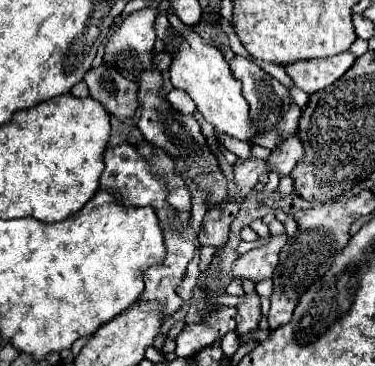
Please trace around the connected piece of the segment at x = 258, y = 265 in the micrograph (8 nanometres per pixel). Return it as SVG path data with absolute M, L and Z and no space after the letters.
M286 233L270 235L270 241L266 245L244 253L236 261L236 265L232 267L232 277L252 279L254 283L258 283L262 279L268 279L272 275L272 271L276 269L278 253L280 253L280 249L284 247L286 241L288 241Z

